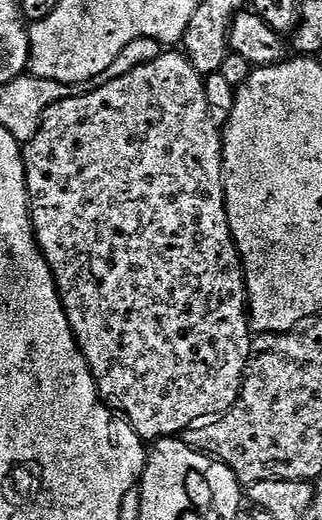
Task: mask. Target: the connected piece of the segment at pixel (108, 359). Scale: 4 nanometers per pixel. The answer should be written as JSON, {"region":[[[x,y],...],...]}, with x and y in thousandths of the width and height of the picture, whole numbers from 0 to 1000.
{"region":[[[516,96],[481,117],[457,117],[457,125],[432,125],[432,133],[407,133],[407,140],[382,140],[382,148],[357,148],[357,156],[332,156],[286,171],[267,173],[261,183],[220,187],[158,202],[127,227],[121,256],[96,263],[96,271],[75,277],[71,296],[78,300],[78,346],[90,365],[90,412],[102,417],[102,446],[115,458],[121,479],[146,502],[146,510],[165,527],[165,538],[177,542],[177,562],[189,573],[196,594],[208,602],[208,617],[227,635],[227,646],[239,667],[258,679],[270,702],[301,735],[301,752],[314,758],[326,777],[342,783],[366,800],[388,804],[419,825],[419,833],[444,848],[484,848],[491,844],[534,844],[562,838],[571,829],[590,829],[596,821],[634,817],[683,800],[708,794],[736,775],[748,762],[748,735],[761,731],[761,706],[773,698],[773,662],[780,658],[780,615],[767,588],[761,563],[761,515],[748,512],[748,490],[724,462],[724,450],[705,425],[705,402],[699,400],[699,312],[686,300],[689,246],[655,233],[655,217],[643,217],[643,179],[637,177],[637,154],[593,125],[587,112],[559,96]]]}

